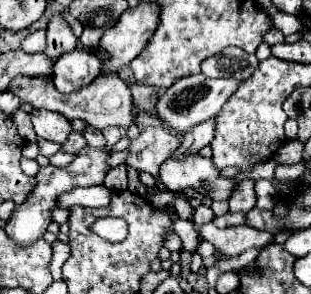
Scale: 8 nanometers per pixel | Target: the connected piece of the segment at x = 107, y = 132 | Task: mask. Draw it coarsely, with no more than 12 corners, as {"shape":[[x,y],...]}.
{"shape":[[117,127],[102,130],[106,139],[105,149],[112,151],[121,139],[122,132]]}

